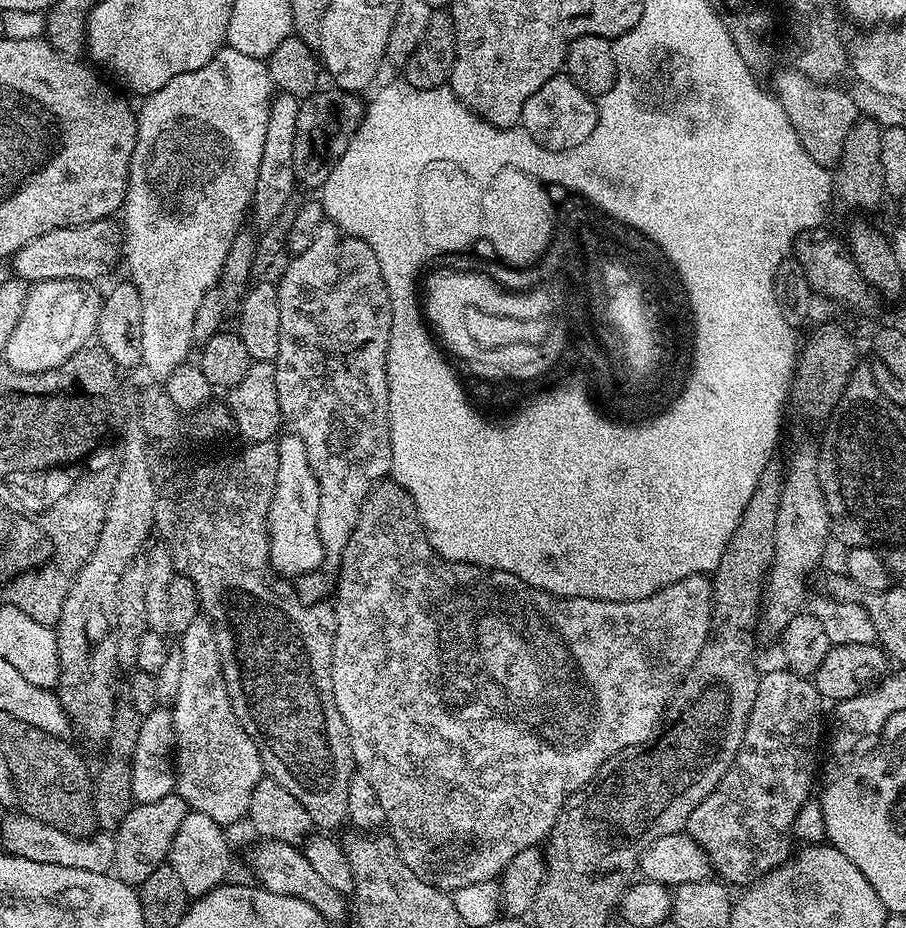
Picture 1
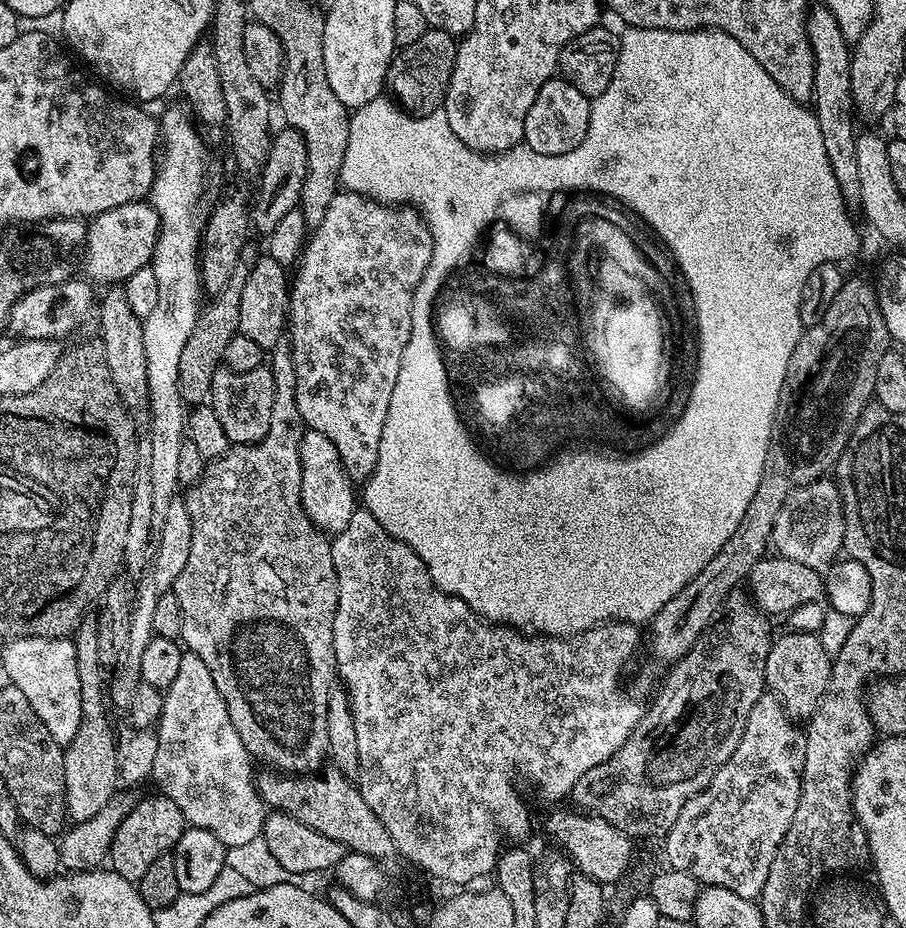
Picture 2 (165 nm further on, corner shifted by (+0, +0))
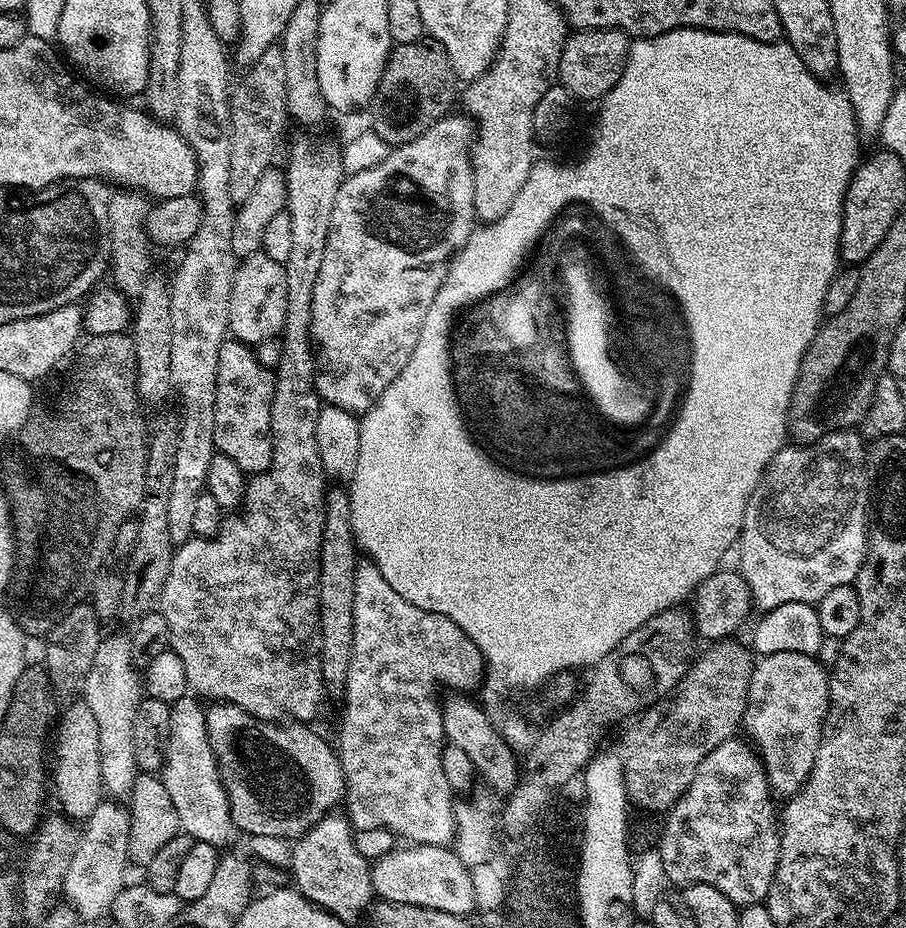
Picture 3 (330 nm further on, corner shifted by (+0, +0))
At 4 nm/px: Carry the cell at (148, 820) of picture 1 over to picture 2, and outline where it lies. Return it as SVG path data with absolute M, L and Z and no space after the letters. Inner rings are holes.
M155 795L148 796L145 800L137 799L129 813L122 818L113 836L110 853L111 871L133 882L138 882L157 858L167 856L175 849L178 838L182 838L186 827L186 821L179 806L170 802L168 796Z

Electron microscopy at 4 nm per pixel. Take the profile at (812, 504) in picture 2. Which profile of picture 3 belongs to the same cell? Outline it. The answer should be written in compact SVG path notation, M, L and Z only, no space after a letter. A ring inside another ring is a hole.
M841 430L838 432L827 432L822 438L812 441L810 444L802 444L799 442L789 443L783 448L779 448L774 454L774 458L766 466L766 470L762 474L762 478L758 482L758 486L754 490L754 494L750 494L750 502L746 502L746 514L742 518L742 530L740 531L740 538L738 541L738 552L740 548L740 565L738 565L738 571L744 576L748 583L748 590L751 596L751 603L760 610L767 610L774 606L786 606L786 602L806 602L810 605L815 605L817 600L822 598L822 594L827 594L829 590L834 590L834 586L846 586L852 584L855 581L858 570L862 566L864 561L864 555L868 553L868 525L870 523L870 473L868 471L868 465L866 463L866 440L863 440L859 436L859 431L856 430Z

